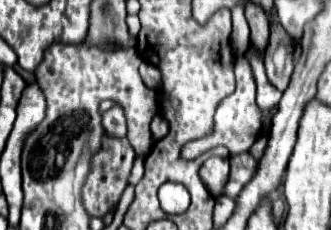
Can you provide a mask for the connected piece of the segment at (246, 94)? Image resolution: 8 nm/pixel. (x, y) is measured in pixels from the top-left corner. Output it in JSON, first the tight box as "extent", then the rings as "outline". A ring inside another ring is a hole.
{"extent":[180,56,260,160],"outline":[[[238,56],[236,74],[238,74],[236,90],[218,104],[218,108],[214,112],[212,132],[206,134],[206,138],[198,138],[198,140],[188,142],[186,146],[182,146],[180,154],[182,154],[184,160],[194,160],[202,152],[206,152],[214,146],[226,146],[230,150],[230,154],[242,154],[242,152],[248,152],[250,146],[258,140],[258,136],[260,136],[260,110],[256,106],[256,82],[254,82],[252,66],[246,60],[246,56]]]}

